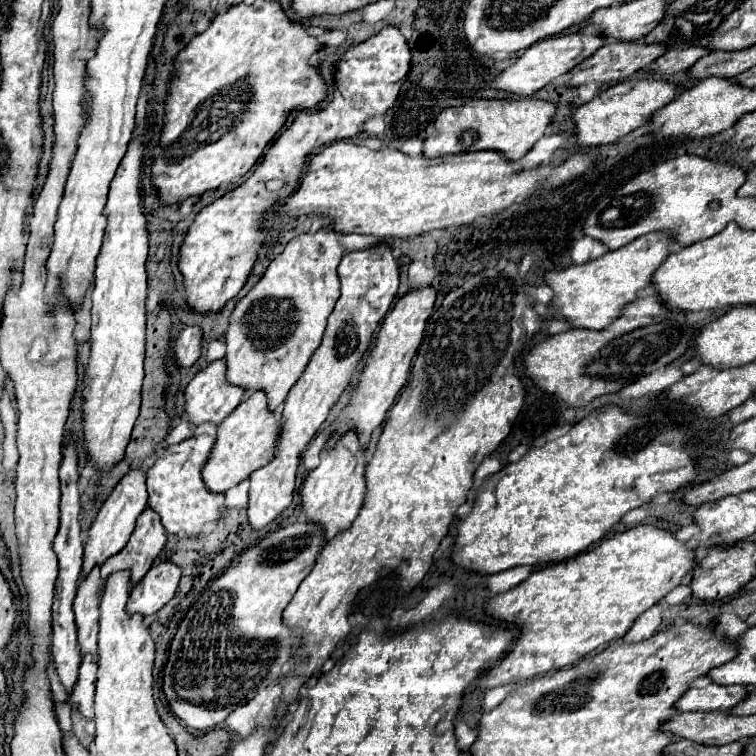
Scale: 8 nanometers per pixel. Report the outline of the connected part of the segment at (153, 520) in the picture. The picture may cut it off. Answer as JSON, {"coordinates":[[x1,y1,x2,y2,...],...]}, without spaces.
{"coordinates":[[146,507,146,511,138,517,136,521,136,529,130,535,126,547,116,553,112,559,108,559,108,563,104,563,100,567,102,573,102,581,120,569,130,569,132,571,132,583,140,581,146,571,150,569,152,561,160,555,160,551,166,545,166,531,160,523,160,515,156,515,156,511,152,511,150,507]]}

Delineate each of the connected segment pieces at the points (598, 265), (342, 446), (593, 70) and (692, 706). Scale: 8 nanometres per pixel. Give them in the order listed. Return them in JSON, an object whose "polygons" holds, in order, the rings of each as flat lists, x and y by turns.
{"polygons":[[[658,231,652,235,642,235,640,239,628,243,628,247,608,251,606,255,584,265,572,265,562,271,546,273,544,279,546,285,554,289,554,305,558,315,566,317,572,327,608,327,622,315,626,305,632,303,642,289,652,285,652,275,664,263,664,259,668,259,672,243,674,239,668,233]],[[348,429,340,441,332,449,322,449,320,465,312,469,302,487,302,505,310,521,324,523,326,539,332,539,336,531,344,531,356,519,364,495,366,495,366,479,364,479,364,453,366,449,360,447,360,439,356,429]],[[614,41,614,43,606,43,600,51,596,51,596,55,588,57,586,61,582,61,580,65,576,65,570,73,572,79,568,85,580,87,586,85,590,81,598,81,598,83,610,83,610,81,624,81,628,79,632,73,648,67,652,61,656,61,660,55,664,55,668,47,660,47,660,43,650,43,646,45,644,41]],[[701,677,692,683,692,687,676,703,678,711,730,711,740,699,748,695,748,687,732,685,720,687,707,677]]]}

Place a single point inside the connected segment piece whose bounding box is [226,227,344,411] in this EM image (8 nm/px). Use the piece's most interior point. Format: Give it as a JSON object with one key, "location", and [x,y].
{"location":[274,329]}

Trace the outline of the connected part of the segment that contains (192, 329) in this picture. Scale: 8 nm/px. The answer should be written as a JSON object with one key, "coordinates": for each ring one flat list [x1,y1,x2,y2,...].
{"coordinates":[[198,325,184,327,182,333,176,337,176,347,174,347,178,365,180,367,192,367,196,363,196,359,200,357,202,343,204,343,204,333]]}

